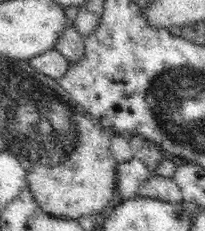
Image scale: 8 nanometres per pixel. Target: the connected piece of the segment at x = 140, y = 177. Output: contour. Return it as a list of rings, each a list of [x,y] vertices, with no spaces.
[[[134,156],[132,160],[117,166],[115,200],[121,202],[138,196],[138,190],[149,178],[150,173],[144,163]]]

